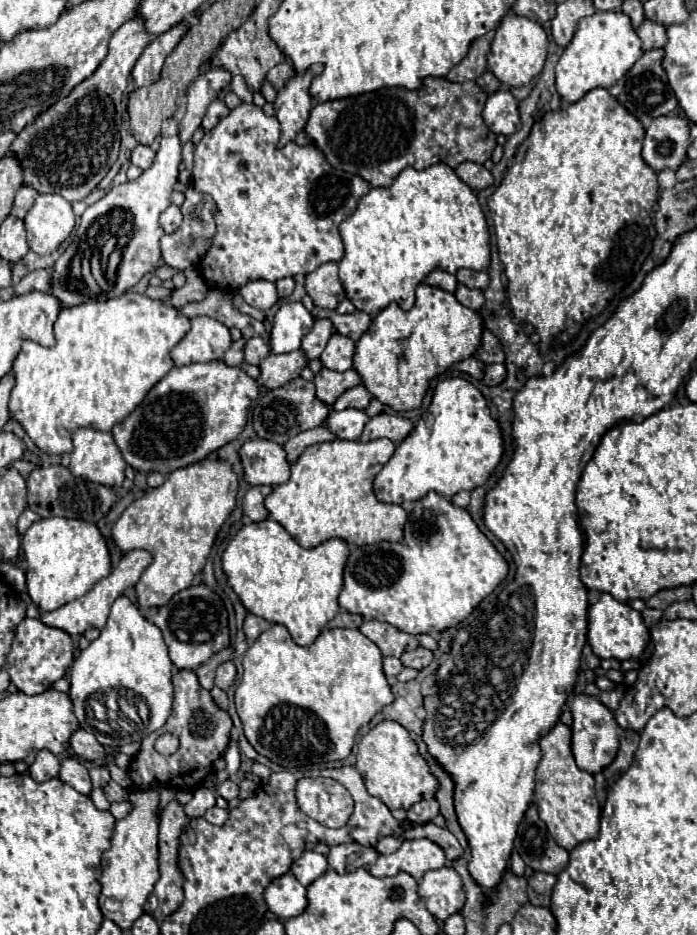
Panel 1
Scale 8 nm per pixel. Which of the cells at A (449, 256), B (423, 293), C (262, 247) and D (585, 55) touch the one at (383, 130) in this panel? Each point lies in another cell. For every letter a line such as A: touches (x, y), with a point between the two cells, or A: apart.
A: touches (416, 169)
B: apart
C: touches (339, 169)
D: apart

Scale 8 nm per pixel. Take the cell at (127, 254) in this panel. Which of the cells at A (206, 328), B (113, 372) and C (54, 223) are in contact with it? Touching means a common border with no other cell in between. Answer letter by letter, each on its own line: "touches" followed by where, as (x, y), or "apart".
A: apart
B: touches (95, 301)
C: touches (71, 235)

